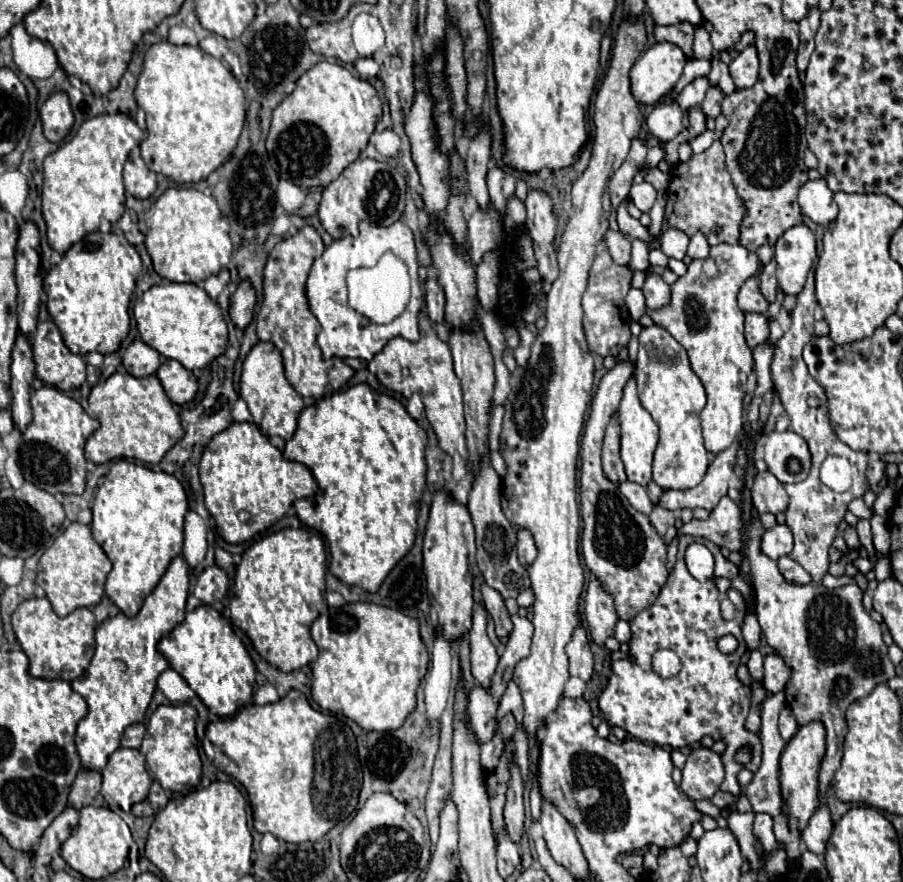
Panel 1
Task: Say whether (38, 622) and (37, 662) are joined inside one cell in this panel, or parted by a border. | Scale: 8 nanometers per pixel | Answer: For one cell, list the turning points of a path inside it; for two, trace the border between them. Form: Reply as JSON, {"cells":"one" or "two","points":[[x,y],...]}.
{"cells":"one","points":[[38,660]]}

